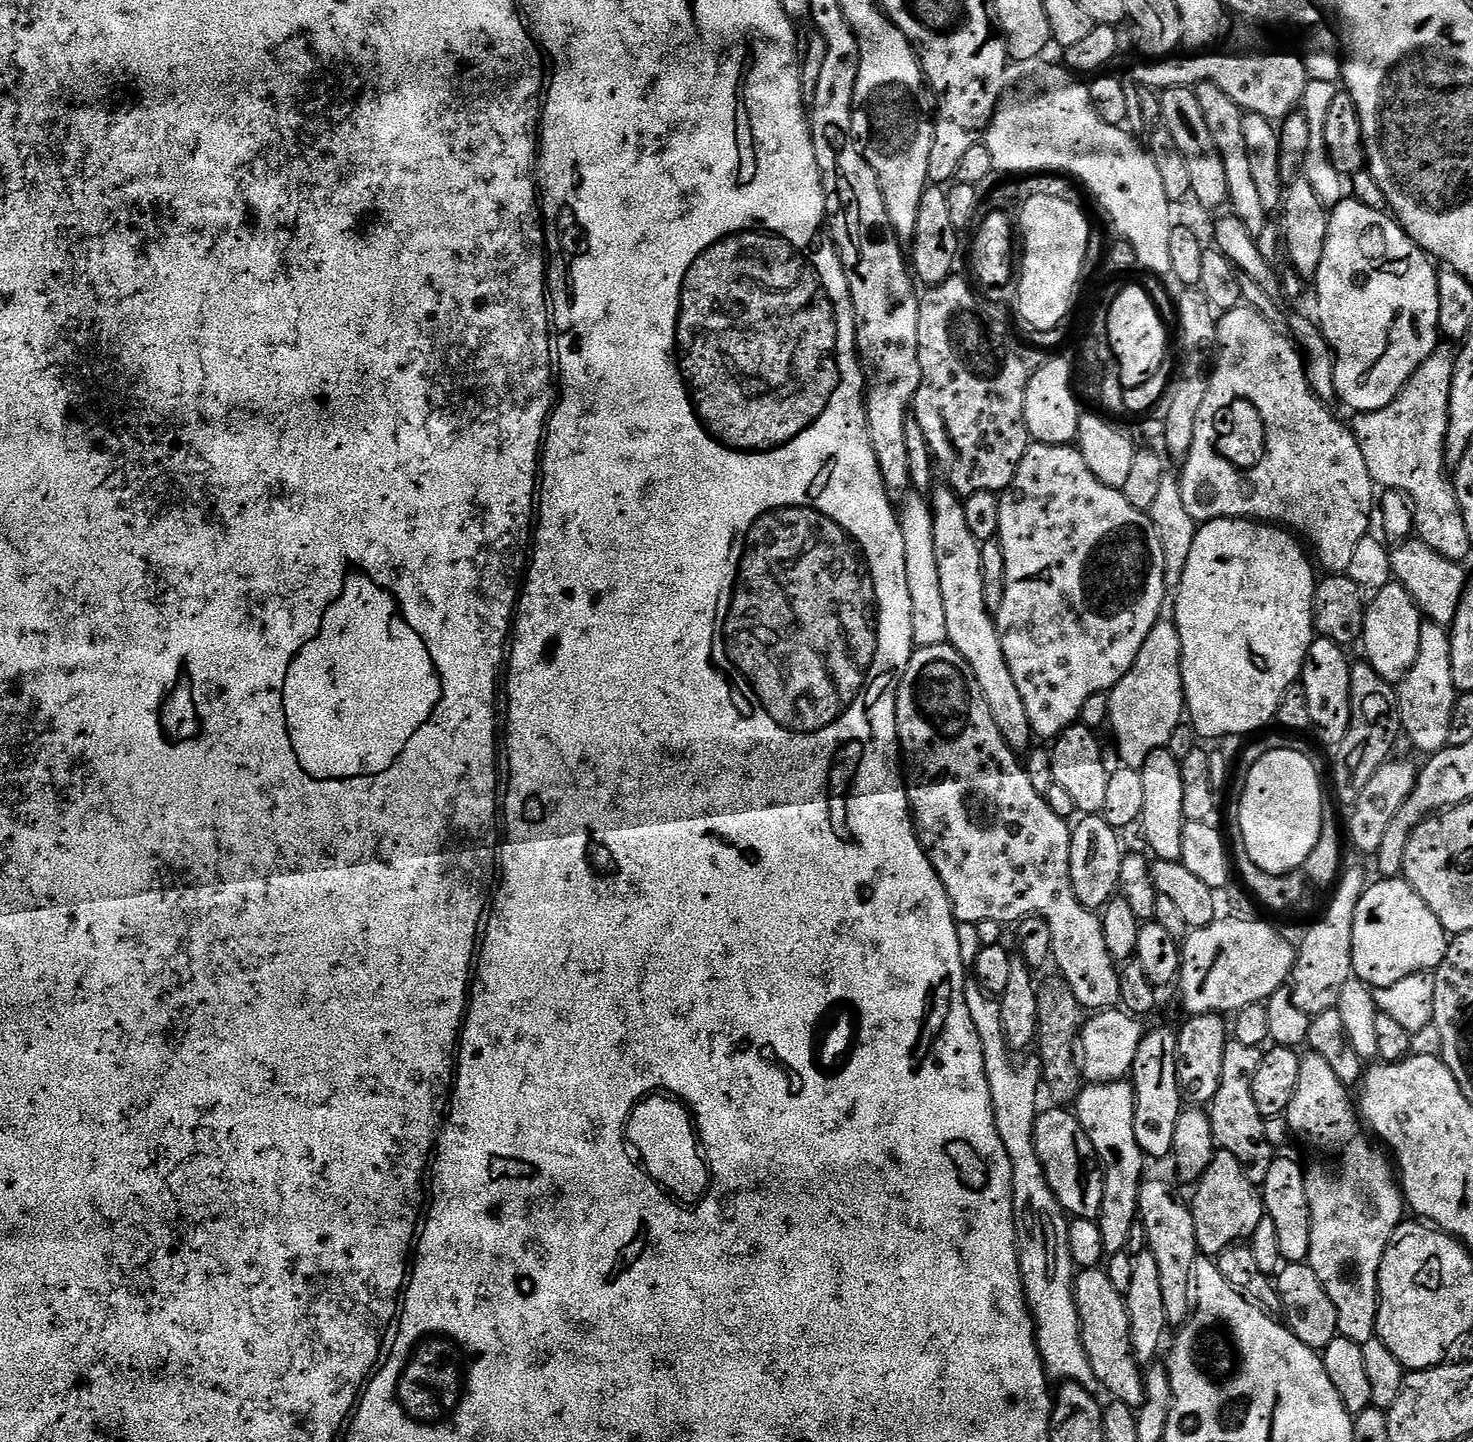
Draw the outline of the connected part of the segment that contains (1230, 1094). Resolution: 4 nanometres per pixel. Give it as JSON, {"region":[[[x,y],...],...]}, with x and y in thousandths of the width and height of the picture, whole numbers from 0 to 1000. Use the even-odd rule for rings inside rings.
{"region":[[[838,720],[834,721],[832,728],[830,731],[830,748],[828,755],[824,759],[821,766],[823,786],[826,790],[826,797],[838,800],[849,820],[857,822],[859,820],[859,814],[862,814],[862,809],[865,804],[865,795],[859,789],[859,775],[854,770],[851,764],[851,745],[854,745],[854,739],[857,736],[858,730],[851,725],[845,725]]]}

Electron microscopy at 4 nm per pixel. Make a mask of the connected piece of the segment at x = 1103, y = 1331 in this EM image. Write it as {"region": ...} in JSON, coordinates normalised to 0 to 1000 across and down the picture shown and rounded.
{"region":[[[749,879],[737,879],[729,885],[730,905],[733,912],[733,924],[737,933],[737,942],[745,953],[747,963],[755,967],[756,972],[765,976],[774,978],[777,974],[777,954],[775,947],[768,938],[767,911],[764,897],[759,895]]]}

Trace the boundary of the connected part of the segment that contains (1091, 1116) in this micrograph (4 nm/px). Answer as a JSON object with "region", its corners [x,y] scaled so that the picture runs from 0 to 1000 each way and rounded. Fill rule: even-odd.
{"region":[[[765,748],[734,754],[729,766],[729,773],[733,777],[735,784],[737,784],[749,811],[749,827],[745,848],[749,867],[752,870],[762,868],[766,865],[766,859],[768,857],[768,851],[772,851],[774,842],[774,822],[778,816],[778,802],[773,795],[773,789],[770,789],[771,769],[771,755]]]}

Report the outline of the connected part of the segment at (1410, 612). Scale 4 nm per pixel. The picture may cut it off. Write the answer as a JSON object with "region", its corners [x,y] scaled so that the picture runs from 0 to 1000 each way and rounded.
{"region":[[[944,404],[938,409],[931,411],[926,423],[925,457],[935,465],[938,470],[949,474],[957,466],[963,455],[963,445],[965,442],[965,429],[964,421],[957,415],[955,406]]]}

